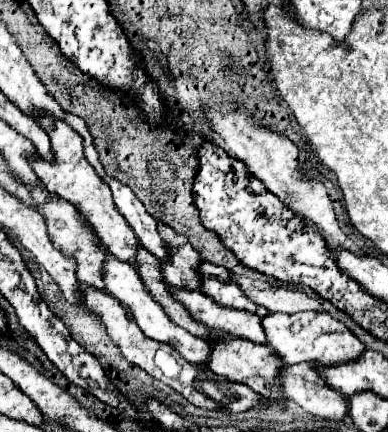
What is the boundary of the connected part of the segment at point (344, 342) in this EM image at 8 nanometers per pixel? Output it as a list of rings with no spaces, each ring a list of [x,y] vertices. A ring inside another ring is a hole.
[[[307,311],[307,313],[269,313],[263,319],[263,329],[267,335],[267,345],[275,349],[275,353],[289,365],[295,363],[319,363],[325,367],[333,367],[339,363],[351,363],[361,357],[365,345],[347,329],[345,323],[333,319],[325,311]]]

